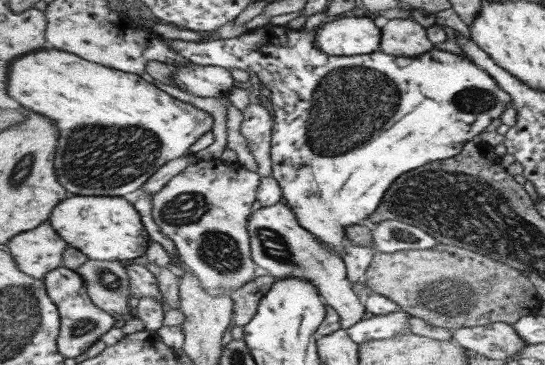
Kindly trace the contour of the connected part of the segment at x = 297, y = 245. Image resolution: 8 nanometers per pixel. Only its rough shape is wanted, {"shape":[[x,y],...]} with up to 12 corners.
{"shape":[[288,203],[248,219],[251,257],[311,282],[347,330],[366,316],[339,251]]}

